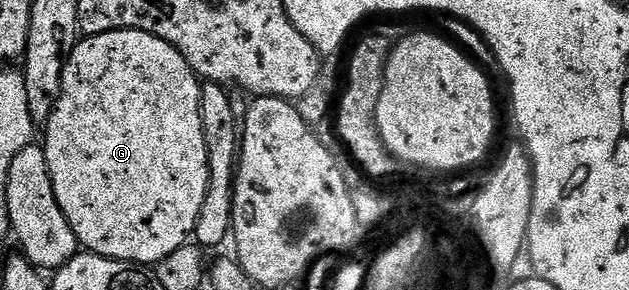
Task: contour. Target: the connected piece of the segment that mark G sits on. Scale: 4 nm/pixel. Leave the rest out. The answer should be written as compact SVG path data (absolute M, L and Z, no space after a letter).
M120 29L100 33L94 37L82 36L71 51L71 55L65 58L59 103L55 103L55 111L51 111L48 121L43 126L45 132L43 148L47 155L47 171L51 175L51 187L55 187L55 199L63 215L67 215L71 231L75 231L78 242L88 252L109 257L113 261L132 261L134 265L153 267L157 262L167 259L171 251L179 251L179 247L183 247L193 237L199 211L203 211L203 199L207 199L209 190L209 156L207 139L203 135L201 87L202 82L187 63L187 59L183 59L183 55L179 55L179 51L171 47L171 43L147 31Z

